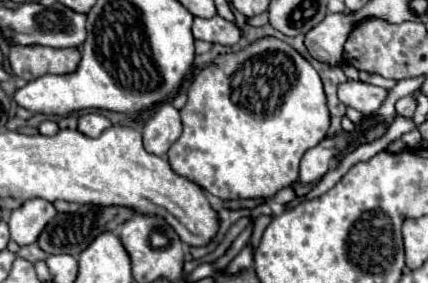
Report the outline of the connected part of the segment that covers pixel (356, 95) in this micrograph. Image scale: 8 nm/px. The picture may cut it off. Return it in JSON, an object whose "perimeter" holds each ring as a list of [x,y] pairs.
{"perimeter":[[[346,81],[338,87],[338,97],[346,107],[354,107],[356,111],[370,115],[374,113],[386,99],[388,89],[368,85],[362,81]]]}

